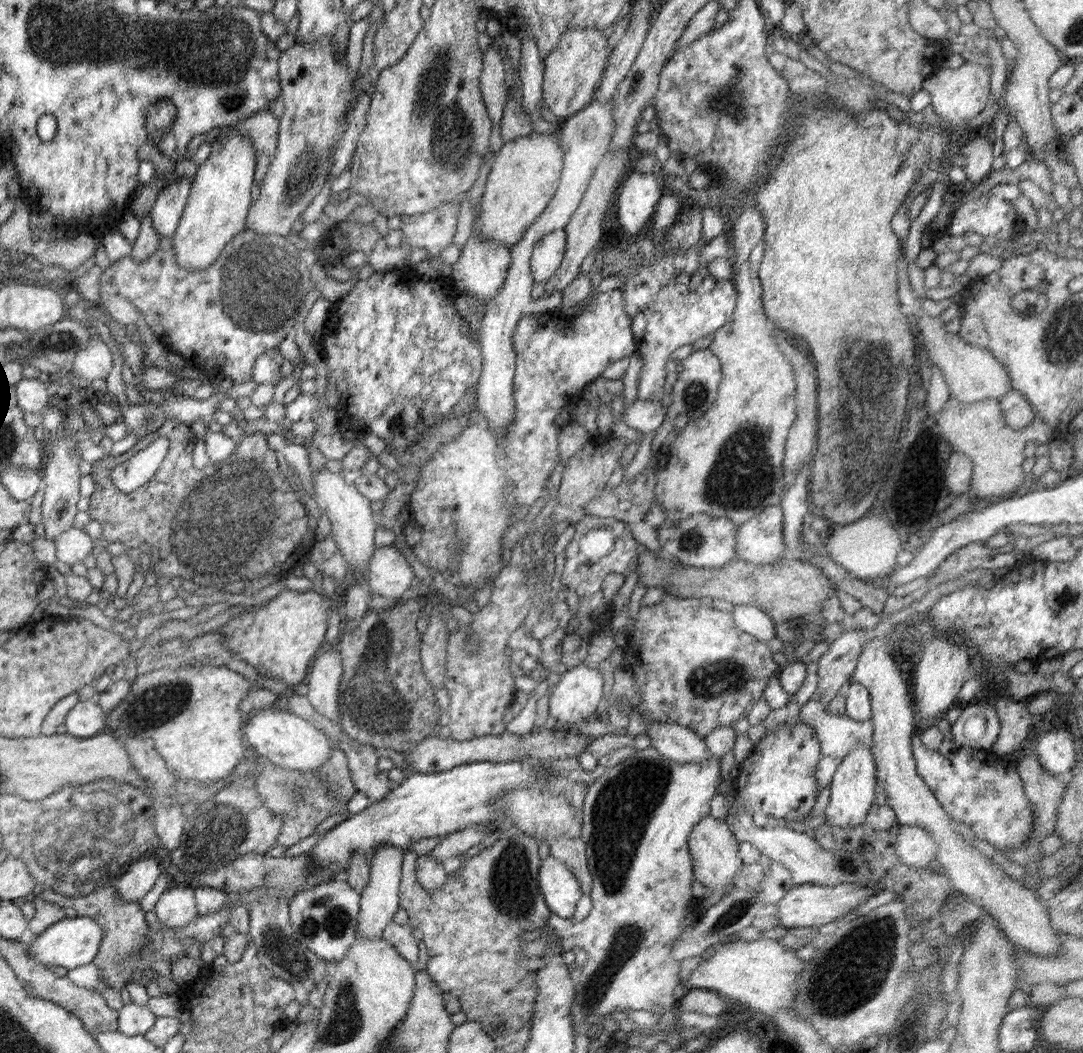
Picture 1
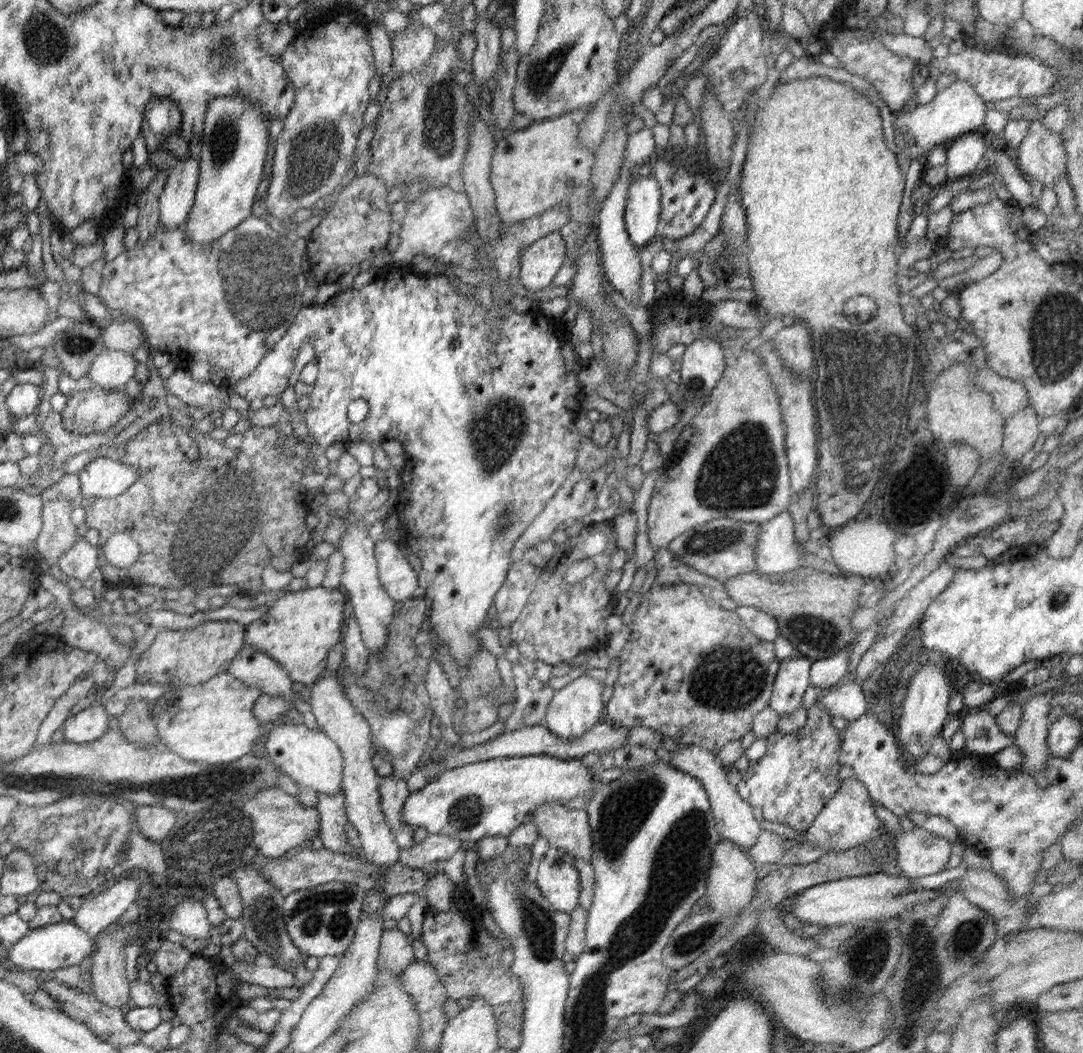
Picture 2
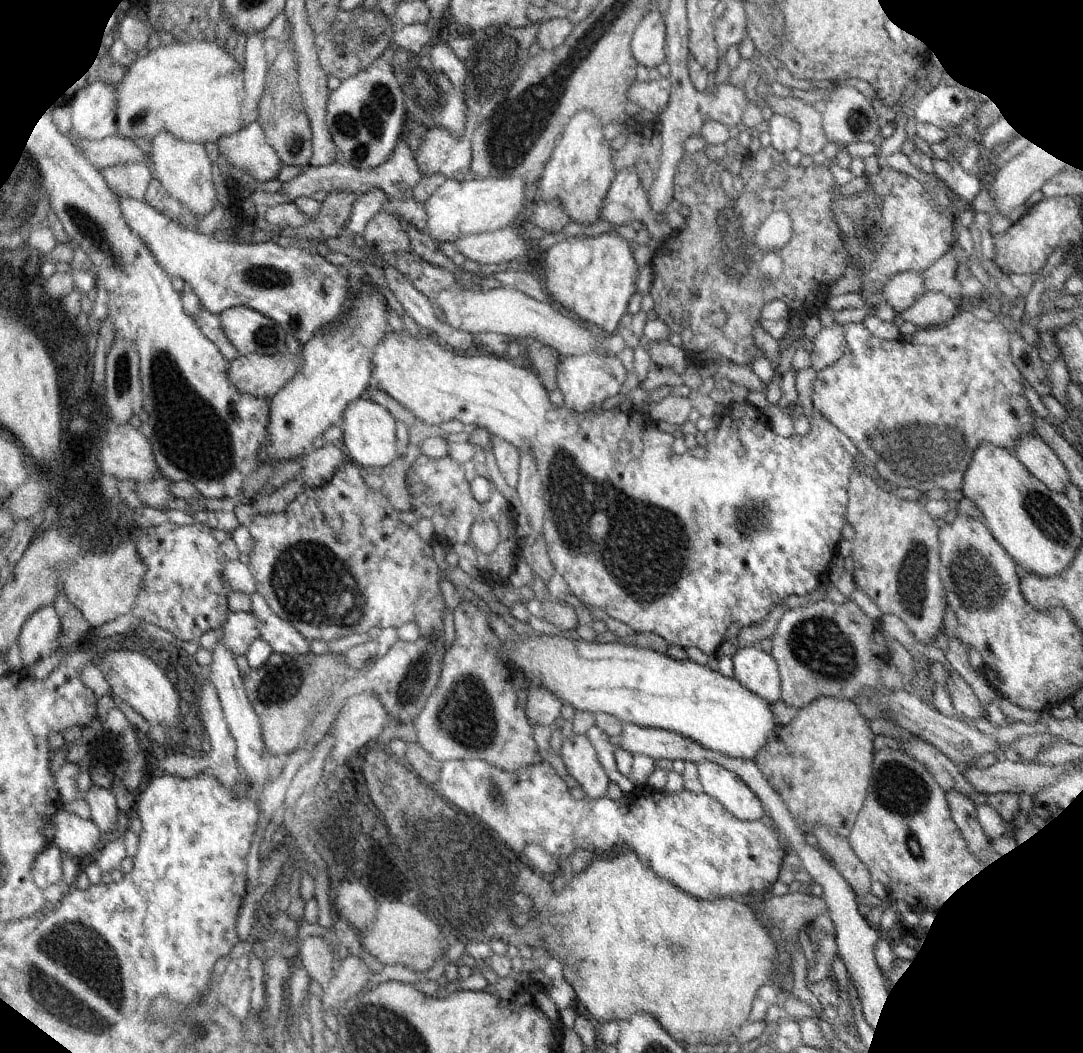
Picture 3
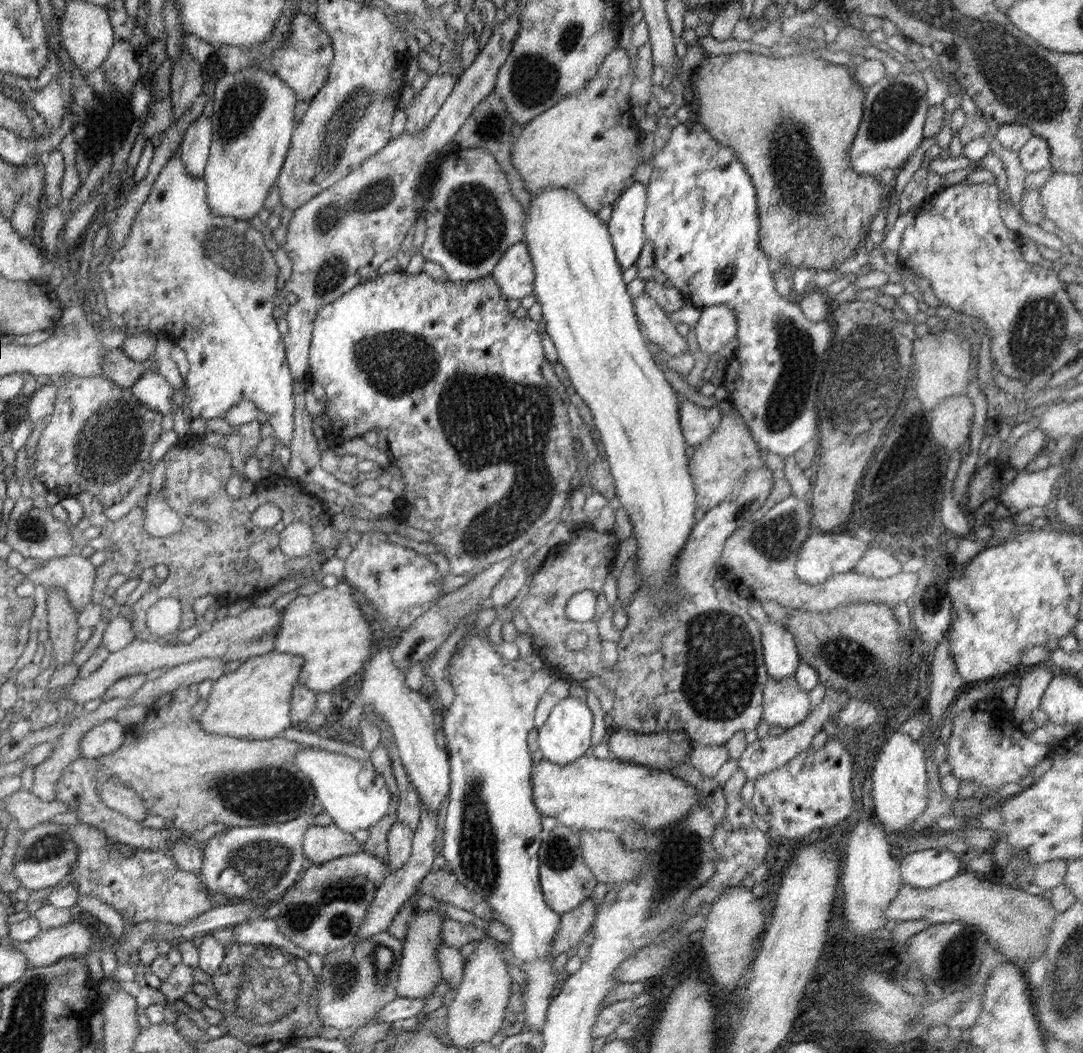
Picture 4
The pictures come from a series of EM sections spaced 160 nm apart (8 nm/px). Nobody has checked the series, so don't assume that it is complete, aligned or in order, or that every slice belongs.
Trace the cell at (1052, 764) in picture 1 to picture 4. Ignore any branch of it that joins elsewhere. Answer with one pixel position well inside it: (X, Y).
(1067, 701)

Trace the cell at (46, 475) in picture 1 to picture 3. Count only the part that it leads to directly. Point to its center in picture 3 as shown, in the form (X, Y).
(812, 138)

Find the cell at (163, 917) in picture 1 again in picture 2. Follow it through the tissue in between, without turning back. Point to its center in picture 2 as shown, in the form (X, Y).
(189, 918)

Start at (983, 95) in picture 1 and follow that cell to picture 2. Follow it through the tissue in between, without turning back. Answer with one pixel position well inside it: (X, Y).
(956, 110)

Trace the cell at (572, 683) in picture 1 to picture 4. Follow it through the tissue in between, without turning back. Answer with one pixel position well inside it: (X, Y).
(568, 734)

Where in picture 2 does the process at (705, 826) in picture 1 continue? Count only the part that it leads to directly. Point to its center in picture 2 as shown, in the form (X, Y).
(731, 880)

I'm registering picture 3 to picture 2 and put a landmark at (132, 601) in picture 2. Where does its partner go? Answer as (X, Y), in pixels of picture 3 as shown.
(729, 155)

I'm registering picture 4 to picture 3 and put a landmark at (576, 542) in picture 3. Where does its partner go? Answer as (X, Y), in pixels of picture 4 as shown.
(533, 489)

